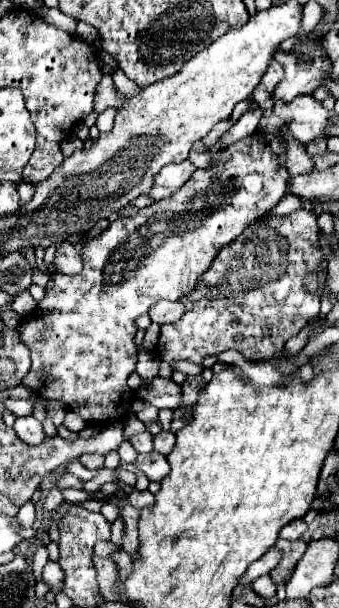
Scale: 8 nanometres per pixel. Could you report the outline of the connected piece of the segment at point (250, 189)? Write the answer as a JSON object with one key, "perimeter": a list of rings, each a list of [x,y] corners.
{"perimeter":[[[259,132],[219,152],[219,158],[209,168],[197,168],[175,196],[157,200],[133,216],[119,218],[97,238],[85,240],[81,250],[83,270],[73,276],[51,274],[47,294],[33,312],[33,318],[19,326],[19,336],[31,350],[31,370],[23,378],[23,384],[47,400],[63,402],[89,424],[103,426],[125,420],[133,400],[127,378],[135,372],[139,350],[133,340],[137,334],[135,320],[147,314],[159,300],[179,300],[187,292],[193,292],[203,272],[211,268],[219,248],[231,244],[251,222],[277,206],[285,196],[287,180],[287,144],[277,134]]]}

